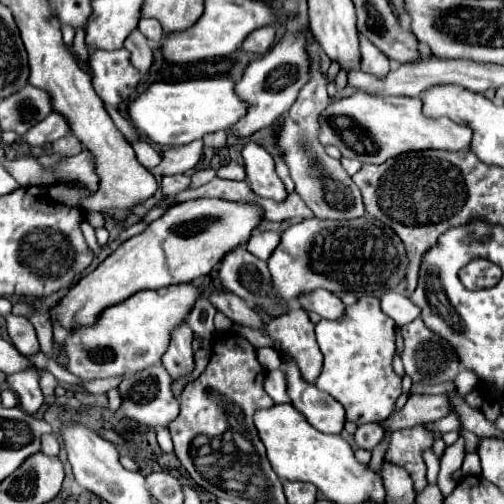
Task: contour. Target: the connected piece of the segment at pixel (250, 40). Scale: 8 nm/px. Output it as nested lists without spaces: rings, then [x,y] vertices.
[[[265,26],[265,28],[259,28],[255,32],[251,32],[247,36],[247,42],[243,42],[243,50],[245,52],[251,52],[251,54],[267,54],[271,50],[275,42],[275,28],[273,26]]]

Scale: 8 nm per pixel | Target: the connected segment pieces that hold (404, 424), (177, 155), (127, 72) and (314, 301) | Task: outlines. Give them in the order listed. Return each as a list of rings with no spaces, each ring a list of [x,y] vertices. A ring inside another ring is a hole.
[[[411,394],[407,404],[399,412],[391,414],[385,422],[381,422],[381,426],[385,432],[395,432],[395,430],[405,430],[409,426],[435,422],[447,414],[449,414],[447,394],[439,394],[439,396]]]
[[[195,140],[187,146],[173,146],[163,152],[161,164],[149,171],[155,176],[167,176],[167,174],[183,174],[187,170],[193,170],[201,158],[201,148],[203,148],[201,140]]]
[[[125,48],[91,50],[89,66],[93,72],[93,88],[107,106],[123,104],[141,80],[141,74],[131,66]]]
[[[323,288],[301,294],[297,298],[297,302],[303,310],[317,312],[321,318],[327,318],[327,320],[335,320],[335,318],[343,316],[343,312],[345,312],[345,304],[335,294],[323,290]]]

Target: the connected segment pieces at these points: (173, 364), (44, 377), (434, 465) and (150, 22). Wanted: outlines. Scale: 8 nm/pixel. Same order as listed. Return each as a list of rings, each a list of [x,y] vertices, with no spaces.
[[[181,322],[171,332],[171,344],[169,350],[163,354],[163,366],[171,374],[171,378],[181,378],[193,370],[193,350],[191,350],[193,330],[187,326],[187,322]]]
[[[43,370],[39,380],[40,388],[43,392],[45,402],[48,406],[55,403],[55,388],[58,386],[55,377],[47,370]]]
[[[427,448],[423,452],[423,458],[425,458],[425,464],[427,464],[427,478],[429,478],[429,484],[433,484],[437,480],[437,474],[439,474],[439,458],[435,456],[435,452],[431,448]]]
[[[141,18],[139,20],[139,30],[151,42],[161,42],[161,38],[163,38],[161,24],[157,20],[153,20],[153,18]]]

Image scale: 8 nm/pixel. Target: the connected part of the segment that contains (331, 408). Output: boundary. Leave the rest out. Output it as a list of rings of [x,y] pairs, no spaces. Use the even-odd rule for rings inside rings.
[[[283,362],[283,372],[287,376],[291,402],[307,418],[307,422],[319,432],[341,434],[345,424],[343,406],[329,394],[317,390],[313,384],[307,384],[295,364]]]

